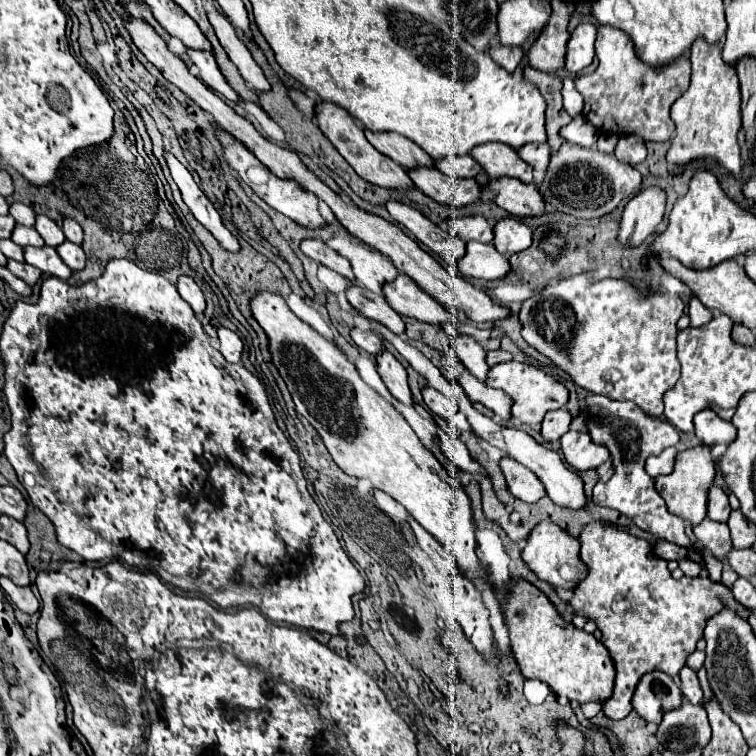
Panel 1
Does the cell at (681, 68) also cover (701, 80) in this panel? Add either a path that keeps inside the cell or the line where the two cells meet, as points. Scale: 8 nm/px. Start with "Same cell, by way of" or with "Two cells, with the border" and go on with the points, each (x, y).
Two cells, with the border (672, 139), (676, 126), (673, 120), (671, 120), (670, 109), (687, 91), (691, 82), (692, 64), (687, 54)

